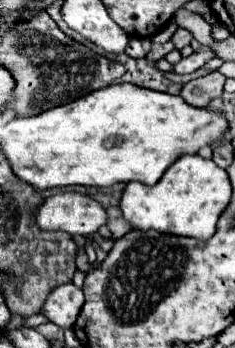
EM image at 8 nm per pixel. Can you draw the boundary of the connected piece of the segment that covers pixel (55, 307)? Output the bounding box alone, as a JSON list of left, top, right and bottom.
[42,283,84,329]

